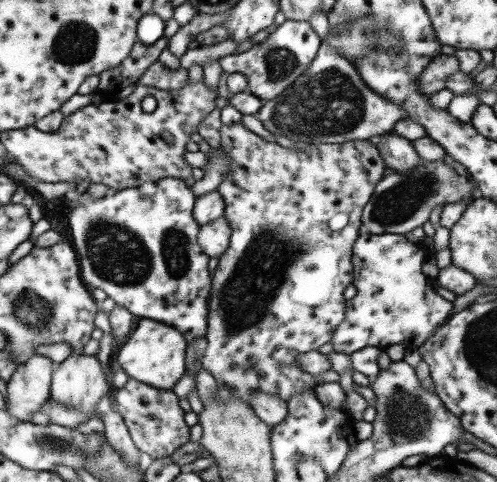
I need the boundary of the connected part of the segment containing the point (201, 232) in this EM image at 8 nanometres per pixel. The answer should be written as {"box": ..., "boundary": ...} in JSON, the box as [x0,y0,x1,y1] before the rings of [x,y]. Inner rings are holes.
{"box":[197,217,231,258],"boundary":[[[224,217],[217,218],[204,226],[198,226],[197,243],[202,252],[212,258],[219,258],[229,247],[231,228]]]}

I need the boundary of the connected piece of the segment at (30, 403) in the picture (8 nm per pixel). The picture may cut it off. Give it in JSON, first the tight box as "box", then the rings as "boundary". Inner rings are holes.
{"box":[6,354,56,422],"boundary":[[[33,354],[24,364],[17,366],[7,382],[6,409],[8,413],[20,422],[29,422],[34,413],[41,411],[44,403],[47,402],[50,394],[51,378],[56,363],[46,356]]]}

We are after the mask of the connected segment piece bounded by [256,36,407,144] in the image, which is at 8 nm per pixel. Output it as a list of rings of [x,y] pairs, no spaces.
[[[324,36],[324,44],[321,44],[316,58],[307,68],[307,73],[298,76],[298,79],[281,92],[276,98],[267,100],[256,114],[266,129],[308,144],[315,143],[341,143],[350,140],[367,140],[372,136],[381,136],[391,132],[396,122],[407,118],[407,112],[387,98],[382,98],[373,90],[370,90],[362,81],[362,77],[355,70],[355,65],[342,55],[339,55],[327,43]]]

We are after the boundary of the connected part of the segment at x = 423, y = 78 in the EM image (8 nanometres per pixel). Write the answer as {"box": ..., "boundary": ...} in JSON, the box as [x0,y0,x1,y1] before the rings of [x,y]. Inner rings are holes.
{"box":[418,54,459,95],"boundary":[[[439,54],[429,63],[418,77],[419,91],[425,95],[446,89],[446,79],[459,70],[459,60],[455,55]]]}

